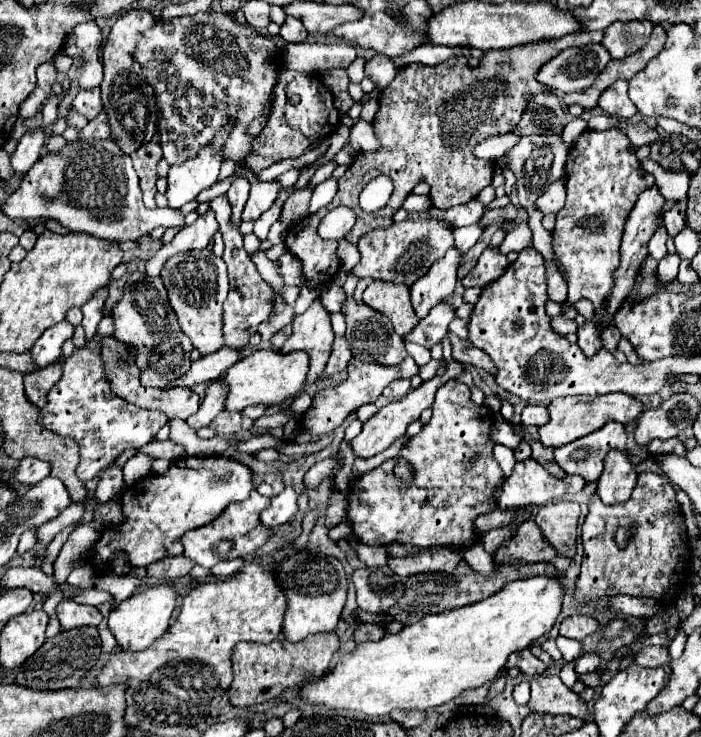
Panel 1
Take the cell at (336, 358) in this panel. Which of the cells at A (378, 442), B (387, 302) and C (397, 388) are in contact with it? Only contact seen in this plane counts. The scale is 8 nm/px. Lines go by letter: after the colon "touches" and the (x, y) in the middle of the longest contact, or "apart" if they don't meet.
A: apart
B: apart
C: apart

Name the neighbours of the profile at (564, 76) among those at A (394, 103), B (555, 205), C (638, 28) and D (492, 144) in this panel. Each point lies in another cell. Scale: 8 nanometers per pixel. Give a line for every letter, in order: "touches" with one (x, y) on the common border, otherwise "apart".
A: touches (553, 57)
B: apart
C: touches (606, 50)
D: apart

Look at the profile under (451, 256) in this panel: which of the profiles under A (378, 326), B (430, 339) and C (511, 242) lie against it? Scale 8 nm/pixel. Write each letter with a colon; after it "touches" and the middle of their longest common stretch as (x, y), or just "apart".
A: apart
B: touches (431, 310)
C: apart

